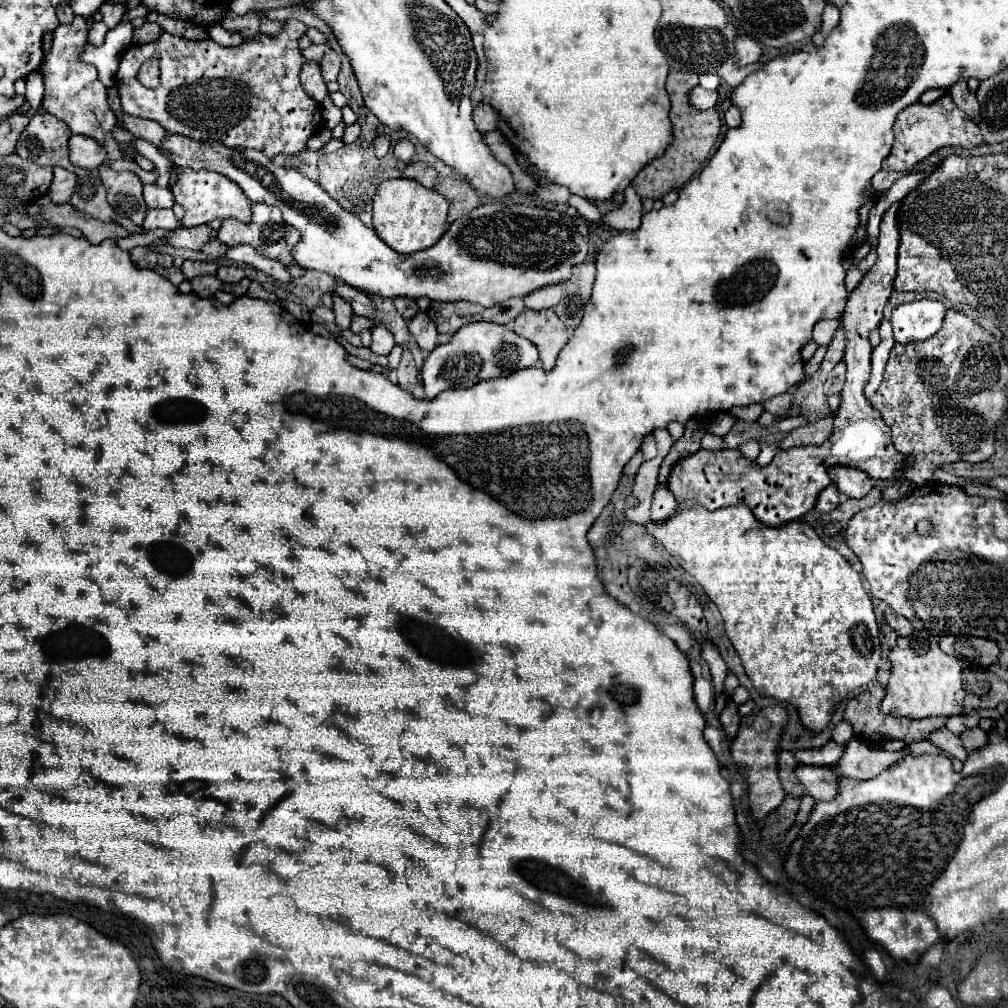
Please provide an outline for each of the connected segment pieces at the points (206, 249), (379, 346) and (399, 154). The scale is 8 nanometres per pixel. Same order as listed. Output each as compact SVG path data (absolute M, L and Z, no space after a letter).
M215 236L201 248L201 252L205 254L205 256L211 256L211 258L217 258L217 256L223 256L225 254L225 250L227 250L227 246L223 244L223 242L219 242Z
M375 324L373 328L371 328L371 332L373 332L373 342L371 342L371 350L375 352L375 354L389 354L391 352L391 348L395 346L395 340L393 340L393 334L389 332L389 330L385 330L385 326L381 326L381 324Z
M402 139L394 145L393 152L398 160L408 162L415 152L415 147L407 139Z

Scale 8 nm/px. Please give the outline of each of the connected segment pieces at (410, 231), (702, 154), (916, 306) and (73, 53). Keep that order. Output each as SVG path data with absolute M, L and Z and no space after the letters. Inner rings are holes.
M395 178L379 184L373 196L373 224L379 238L395 252L417 252L433 246L447 230L447 200L437 190L425 188L415 180Z
M671 70L669 78L667 78L667 92L671 98L671 122L673 122L673 132L675 132L675 140L671 142L671 146L667 148L667 152L663 154L663 158L651 162L649 166L645 166L639 176L633 180L633 188L641 198L649 198L649 200L659 200L663 198L669 190L673 188L683 188L691 176L709 160L711 150L715 146L715 140L719 136L721 130L721 118L719 112L715 108L709 110L697 110L691 106L689 102L689 94L691 90L697 86L697 74L691 72L679 72L679 70Z
M919 300L897 306L891 312L893 338L899 344L911 344L931 338L943 324L945 306L937 300Z
M75 16L73 24L61 26L55 30L53 48L45 56L45 62L41 66L41 74L45 78L43 108L63 122L71 120L67 122L67 126L73 134L85 134L85 136L95 138L107 150L109 160L121 160L125 154L111 134L113 126L117 124L117 118L107 104L107 88L99 82L95 66L83 64L77 58L83 42L87 40L87 32L89 32L89 26L83 16ZM69 104L71 104L71 110L69 110Z

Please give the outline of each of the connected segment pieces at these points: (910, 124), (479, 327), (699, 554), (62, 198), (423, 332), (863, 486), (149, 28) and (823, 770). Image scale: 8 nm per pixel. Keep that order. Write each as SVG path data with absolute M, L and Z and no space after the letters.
M943 96L933 104L913 104L897 116L897 122L893 126L895 132L895 144L891 148L891 154L887 158L887 166L891 170L913 170L921 160L931 156L941 146L979 146L983 142L979 126L969 120L963 110L955 106L951 96Z
M473 322L461 326L447 344L437 346L423 364L421 376L425 384L425 398L431 400L447 388L469 388L481 380L509 376L521 368L537 366L539 354L531 340L521 338L513 330L495 322Z
M695 504L673 514L667 522L647 522L647 530L717 604L725 632L755 690L797 706L805 728L825 730L839 702L875 678L881 646L871 598L861 584L861 576L837 550L823 544L807 522L795 520L773 528L761 524L745 504L713 512Z
M55 168L55 178L49 188L49 196L53 198L53 202L69 202L75 186L77 186L77 174L65 168Z
M417 312L409 320L409 332L415 336L421 350L431 352L437 346L437 326L425 312Z
M833 466L829 468L829 478L833 484L839 488L849 498L863 498L867 492L873 488L873 480L865 476L865 472L855 470L855 468L845 468L845 466Z
M145 22L143 26L135 28L135 38L133 42L135 44L149 44L149 42L157 42L159 36L163 34L163 28L157 24L157 22Z
M799 766L795 770L797 778L803 782L805 786L805 792L809 796L813 796L815 800L833 800L837 794L839 794L839 780L843 778L841 774L835 774L829 766Z

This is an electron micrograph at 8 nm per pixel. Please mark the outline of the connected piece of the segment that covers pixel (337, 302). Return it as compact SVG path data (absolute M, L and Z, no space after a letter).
M333 296L333 314L335 314L335 322L341 326L341 328L349 328L351 326L351 318L353 318L353 310L351 306L339 298L339 296Z

